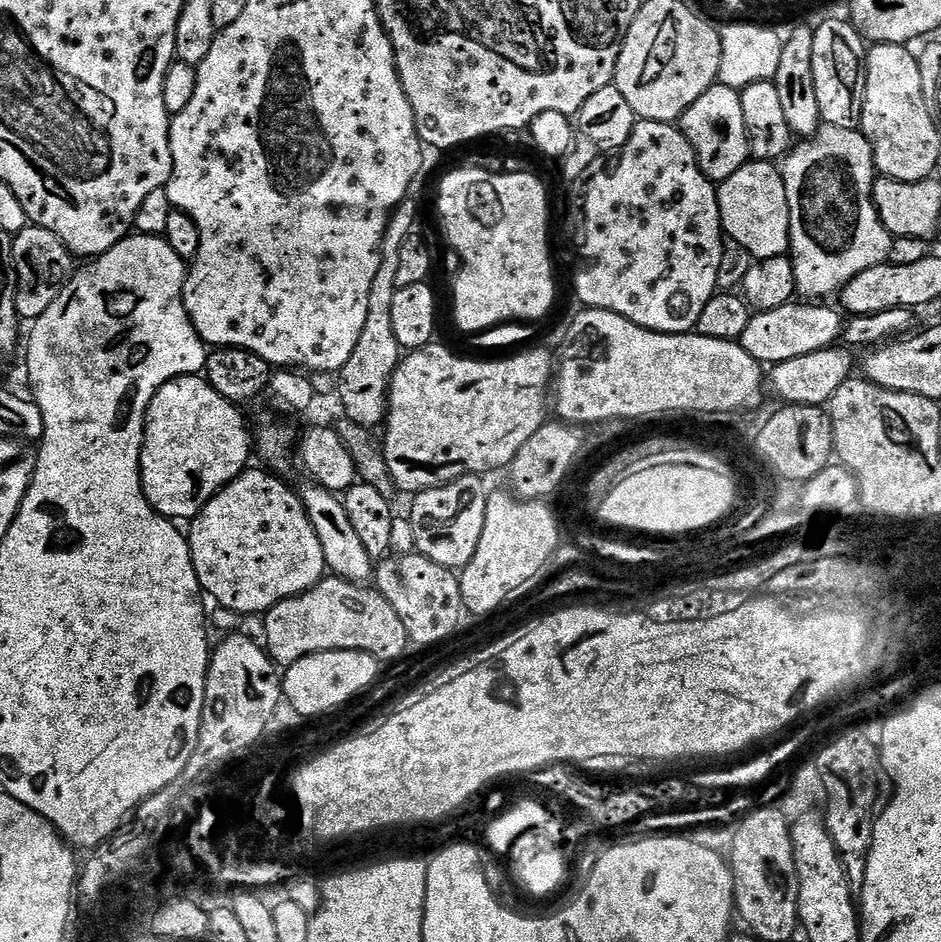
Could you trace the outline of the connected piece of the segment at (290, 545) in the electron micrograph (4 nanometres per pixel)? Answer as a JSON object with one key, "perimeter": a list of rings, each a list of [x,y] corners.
{"perimeter":[[[245,468],[222,491],[214,494],[214,498],[210,498],[196,519],[191,521],[189,528],[192,529],[186,532],[201,589],[232,612],[267,613],[278,602],[310,590],[326,575],[322,542],[318,542],[318,534],[314,534],[301,493],[287,488],[278,477],[271,476],[276,474],[260,468]]]}

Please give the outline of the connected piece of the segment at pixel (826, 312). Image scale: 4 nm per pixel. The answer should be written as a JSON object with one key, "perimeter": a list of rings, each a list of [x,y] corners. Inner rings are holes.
{"perimeter":[[[793,302],[778,306],[778,310],[757,312],[750,318],[739,343],[762,366],[790,362],[790,358],[802,358],[802,354],[814,354],[814,350],[826,350],[841,339],[844,320],[841,313],[827,308],[824,302]]]}

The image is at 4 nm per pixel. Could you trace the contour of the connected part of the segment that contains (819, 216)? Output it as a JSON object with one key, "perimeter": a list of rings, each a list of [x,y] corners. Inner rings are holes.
{"perimeter":[[[824,124],[817,129],[814,138],[801,139],[789,151],[782,171],[786,202],[790,202],[790,259],[794,266],[796,290],[801,297],[835,297],[858,274],[887,261],[894,238],[886,226],[882,226],[872,201],[872,186],[878,173],[872,147],[863,132]]]}

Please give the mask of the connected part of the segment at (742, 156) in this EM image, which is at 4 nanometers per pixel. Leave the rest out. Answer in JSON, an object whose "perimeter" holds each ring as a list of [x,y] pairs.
{"perimeter":[[[717,82],[708,88],[706,94],[680,116],[678,127],[686,134],[690,146],[694,146],[702,174],[710,181],[722,182],[730,178],[734,170],[750,159],[746,122],[742,122],[742,102],[739,91],[731,83]]]}

